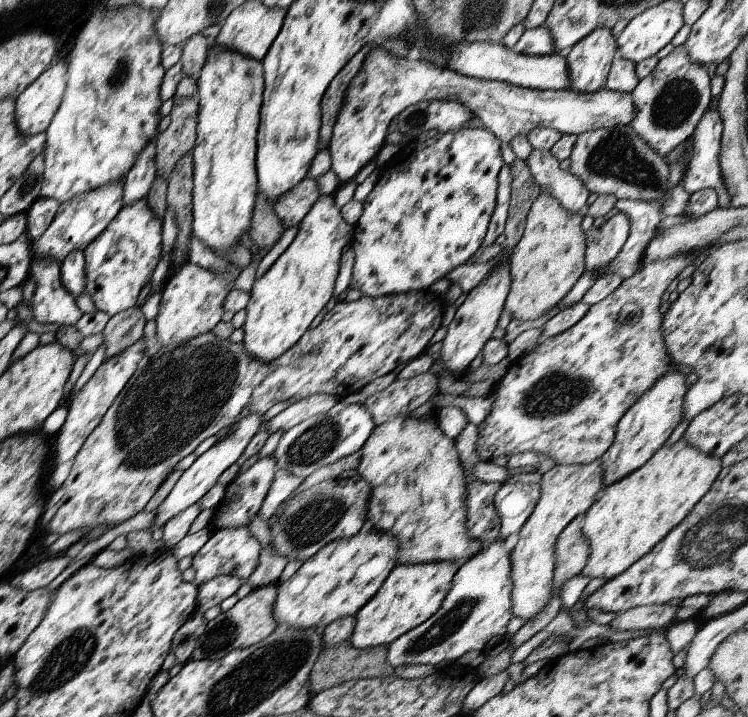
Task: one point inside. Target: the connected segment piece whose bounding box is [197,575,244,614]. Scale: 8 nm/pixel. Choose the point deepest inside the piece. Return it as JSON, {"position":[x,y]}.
{"position":[211,593]}

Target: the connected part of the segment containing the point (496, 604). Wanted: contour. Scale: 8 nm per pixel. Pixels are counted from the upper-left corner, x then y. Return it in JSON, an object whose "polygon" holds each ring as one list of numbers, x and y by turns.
{"polygon":[[500,536,472,555,453,576,452,588,440,610,391,642,387,661,394,668,410,664,436,665,442,660,456,662,462,654,471,650,485,652,493,647,506,634,506,626,513,616,511,552]]}

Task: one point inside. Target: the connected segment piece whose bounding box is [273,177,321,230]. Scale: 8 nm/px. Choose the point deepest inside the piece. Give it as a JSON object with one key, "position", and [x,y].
{"position":[292,206]}

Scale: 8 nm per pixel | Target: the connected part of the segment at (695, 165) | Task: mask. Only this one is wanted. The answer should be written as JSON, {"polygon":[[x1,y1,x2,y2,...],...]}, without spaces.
{"polygon":[[714,105,707,109,702,115,702,118,699,120,699,123,693,132,692,158,689,162,689,168,686,170,684,180,682,180,682,184,686,187,686,190,689,193,695,193,696,191,708,188,716,190,718,207,728,209,732,207,732,198,730,198,729,192,723,184,721,168,719,165,722,133,723,122,717,106]]}

